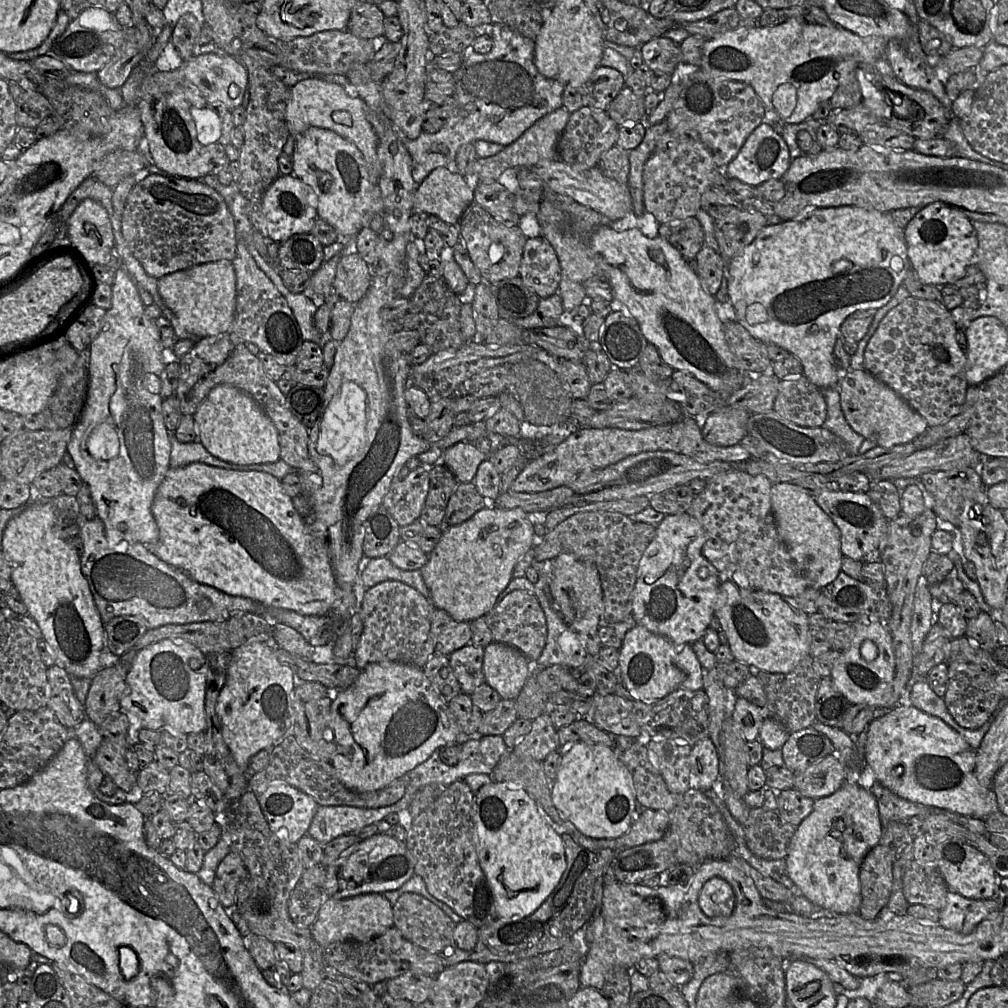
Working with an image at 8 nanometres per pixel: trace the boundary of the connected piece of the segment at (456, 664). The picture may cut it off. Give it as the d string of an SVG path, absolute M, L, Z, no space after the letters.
M472 643L455 650L449 656L449 663L459 685L461 692L471 695L485 682L483 672L484 648Z

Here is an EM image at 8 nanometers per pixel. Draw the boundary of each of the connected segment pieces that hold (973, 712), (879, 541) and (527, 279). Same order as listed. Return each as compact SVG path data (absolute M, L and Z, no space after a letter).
M960 661L946 663L948 684L943 699L949 713L964 728L977 729L981 727L989 719L1002 698L996 689L995 674L989 674L973 663Z
M823 488L815 500L839 528L843 556L862 563L881 561L881 553L888 535L889 520L867 493L834 491Z
M541 235L527 238L519 276L539 298L547 298L557 293L561 266L555 250Z

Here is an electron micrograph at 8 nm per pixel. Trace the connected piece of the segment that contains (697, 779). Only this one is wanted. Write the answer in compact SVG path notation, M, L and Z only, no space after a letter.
M709 737L696 742L690 753L691 788L711 789L719 780L719 755Z

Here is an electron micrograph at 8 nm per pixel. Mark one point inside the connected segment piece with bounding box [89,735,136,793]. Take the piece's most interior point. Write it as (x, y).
(109, 757)

